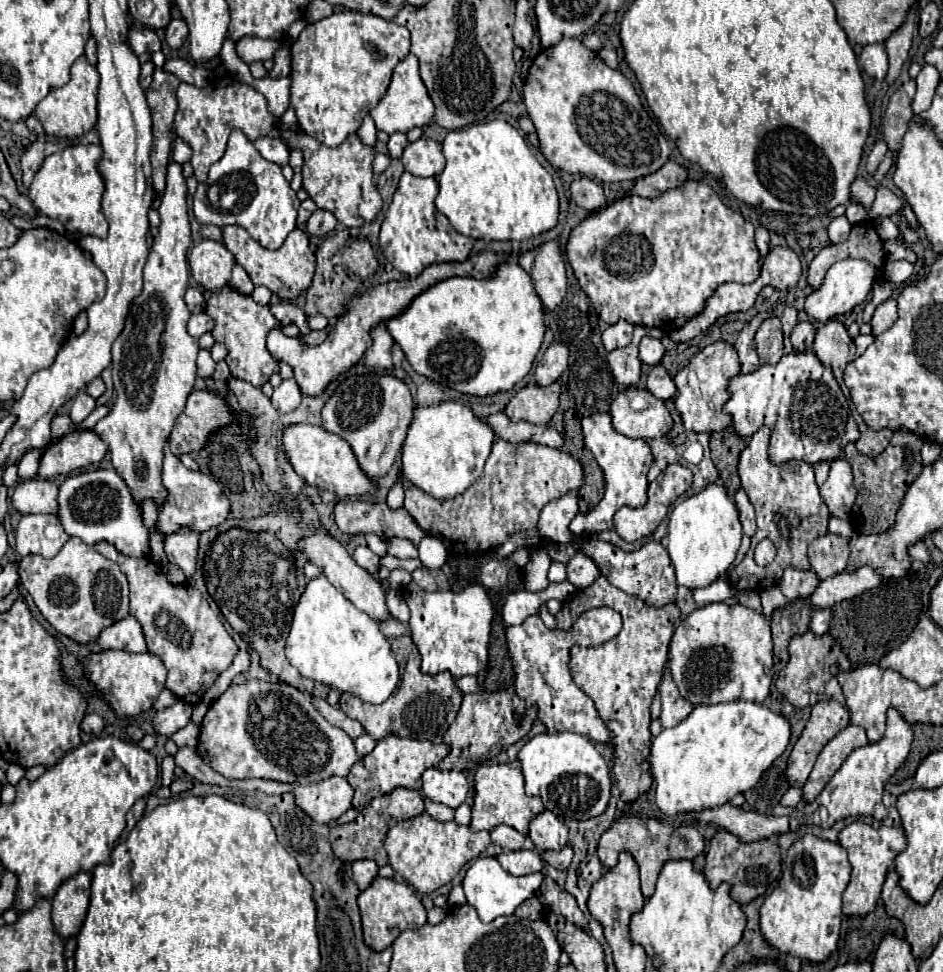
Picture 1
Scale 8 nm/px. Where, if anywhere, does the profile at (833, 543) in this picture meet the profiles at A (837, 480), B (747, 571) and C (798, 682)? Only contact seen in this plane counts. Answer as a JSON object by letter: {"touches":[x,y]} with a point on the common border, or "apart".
{"A":"apart","B":{"touches":[808,547]},"C":"apart"}

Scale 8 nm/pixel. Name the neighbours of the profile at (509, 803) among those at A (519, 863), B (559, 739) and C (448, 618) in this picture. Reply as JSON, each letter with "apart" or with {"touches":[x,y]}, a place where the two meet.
{"A":"apart","B":{"touches":[524,788]},"C":"apart"}

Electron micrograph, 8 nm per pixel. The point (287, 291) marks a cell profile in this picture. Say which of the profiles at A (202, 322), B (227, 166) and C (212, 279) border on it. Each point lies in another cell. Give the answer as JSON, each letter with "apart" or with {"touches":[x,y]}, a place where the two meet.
{"A":"apart","B":{"touches":[256,239]},"C":{"touches":[229,251]}}

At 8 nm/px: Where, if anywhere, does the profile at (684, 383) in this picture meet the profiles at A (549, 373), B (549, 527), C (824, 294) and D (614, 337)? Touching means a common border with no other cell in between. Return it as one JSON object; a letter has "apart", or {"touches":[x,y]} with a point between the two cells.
{"A":"apart","B":"apart","C":"apart","D":"apart"}

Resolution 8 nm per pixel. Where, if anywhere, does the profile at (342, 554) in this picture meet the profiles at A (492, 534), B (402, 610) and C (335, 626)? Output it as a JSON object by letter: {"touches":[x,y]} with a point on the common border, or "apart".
{"A":"apart","B":{"touches":[386,605]},"C":{"touches":[349,599]}}

